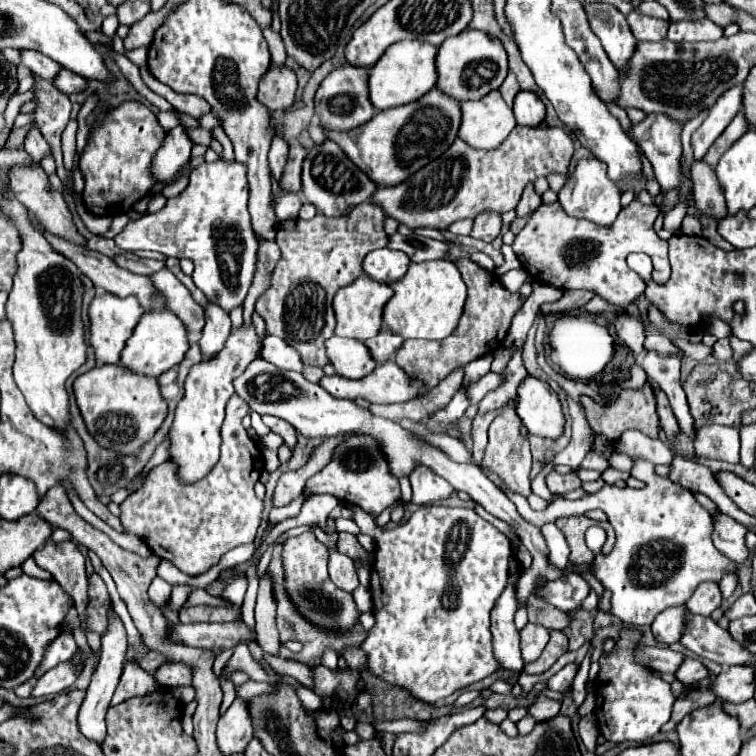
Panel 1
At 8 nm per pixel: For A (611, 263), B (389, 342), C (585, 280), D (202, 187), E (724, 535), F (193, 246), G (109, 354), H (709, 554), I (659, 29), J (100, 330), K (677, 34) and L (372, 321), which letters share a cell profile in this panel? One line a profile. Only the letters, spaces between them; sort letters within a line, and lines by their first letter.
A C
B
D F
E
G J
H
I
K
L

